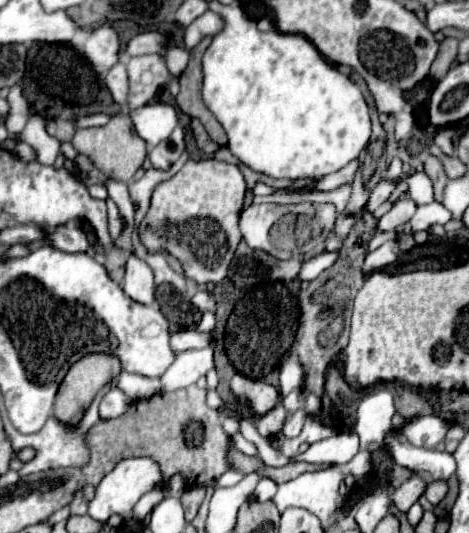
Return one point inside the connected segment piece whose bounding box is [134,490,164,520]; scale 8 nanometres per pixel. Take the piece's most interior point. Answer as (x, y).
(148, 501)

